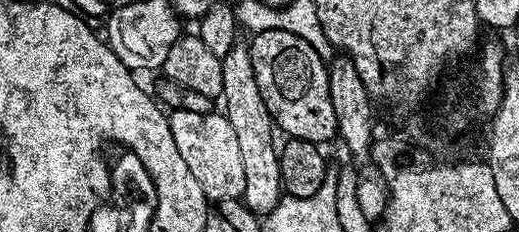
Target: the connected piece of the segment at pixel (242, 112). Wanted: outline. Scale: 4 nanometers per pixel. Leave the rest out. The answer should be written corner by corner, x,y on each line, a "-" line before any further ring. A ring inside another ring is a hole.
236,43
228,55
221,59
223,66
223,94
221,96
223,115
237,135
238,146
241,147
241,159
246,175
246,190
242,197
245,207
251,209
257,216
265,216
274,210
274,206
281,200
283,180
277,144
274,144
276,135
275,121
269,114
258,88
257,78
254,77
251,51
247,45

